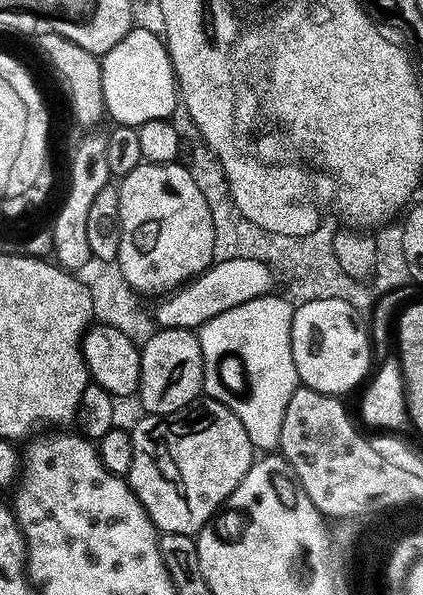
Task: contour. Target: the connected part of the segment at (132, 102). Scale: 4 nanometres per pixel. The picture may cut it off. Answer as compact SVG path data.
M134 26L130 28L129 33L119 41L119 43L113 47L109 52L104 53L100 57L101 61L101 73L103 74L103 98L105 99L105 110L108 119L113 119L113 122L117 124L132 124L134 126L142 124L143 122L151 122L152 120L167 120L174 114L173 111L178 111L179 108L179 93L177 91L177 77L173 75L173 63L169 57L169 52L165 48L164 39L160 35L157 36L149 28L140 28L140 26Z

